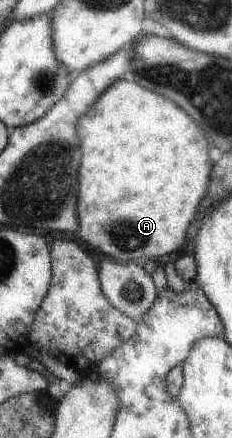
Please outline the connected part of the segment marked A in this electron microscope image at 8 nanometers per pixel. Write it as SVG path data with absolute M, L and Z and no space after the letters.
M119 79L113 83L89 109L79 117L77 123L77 137L79 137L79 149L83 151L81 167L79 167L79 199L77 199L77 217L79 217L79 237L93 249L99 249L101 253L113 257L119 262L144 262L147 260L163 261L171 259L183 251L187 243L188 229L194 224L200 204L205 200L206 194L211 187L213 178L214 161L209 149L209 141L205 139L203 131L195 127L195 121L173 101L159 95L159 93L149 91L135 83L133 79Z

